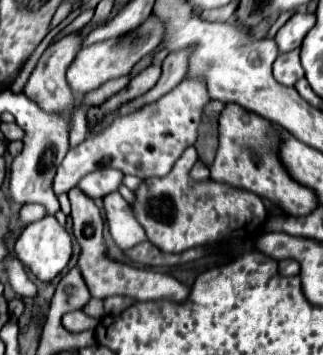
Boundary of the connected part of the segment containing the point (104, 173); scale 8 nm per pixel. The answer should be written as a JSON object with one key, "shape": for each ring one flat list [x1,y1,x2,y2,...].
{"shape":[[99,169,95,173,85,175,77,183,77,189,83,189,83,193,87,193,87,197,91,197,91,199,101,199,107,193,119,189,121,177,123,177,123,173,117,169]]}

